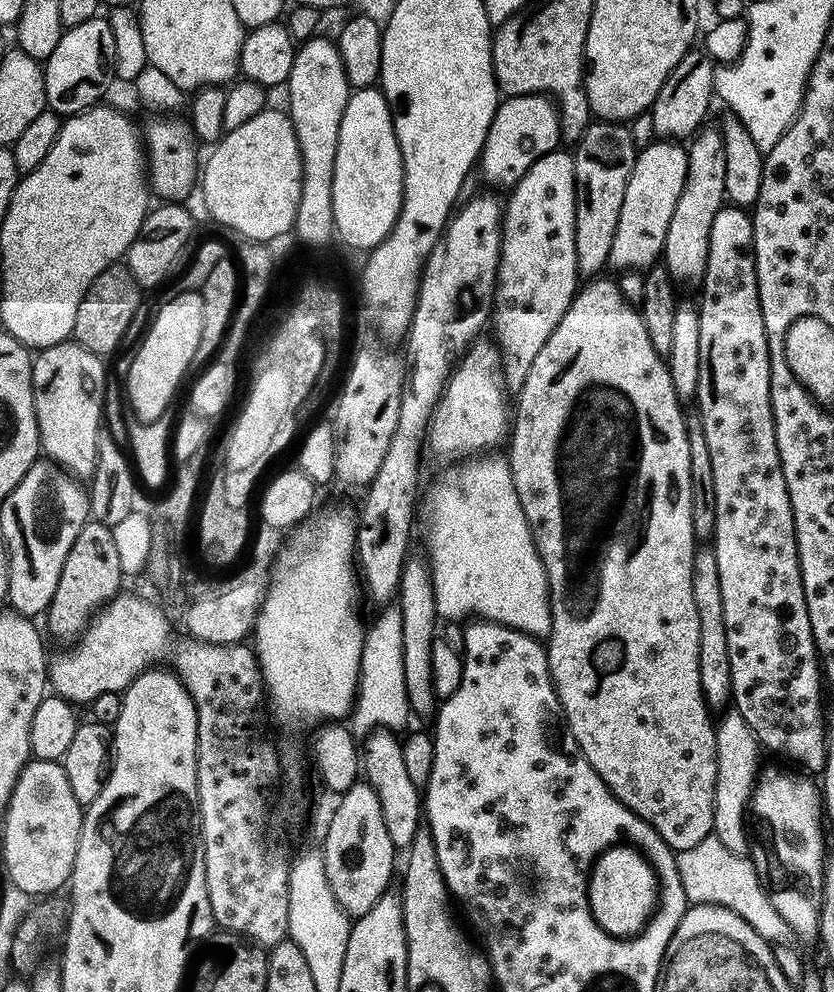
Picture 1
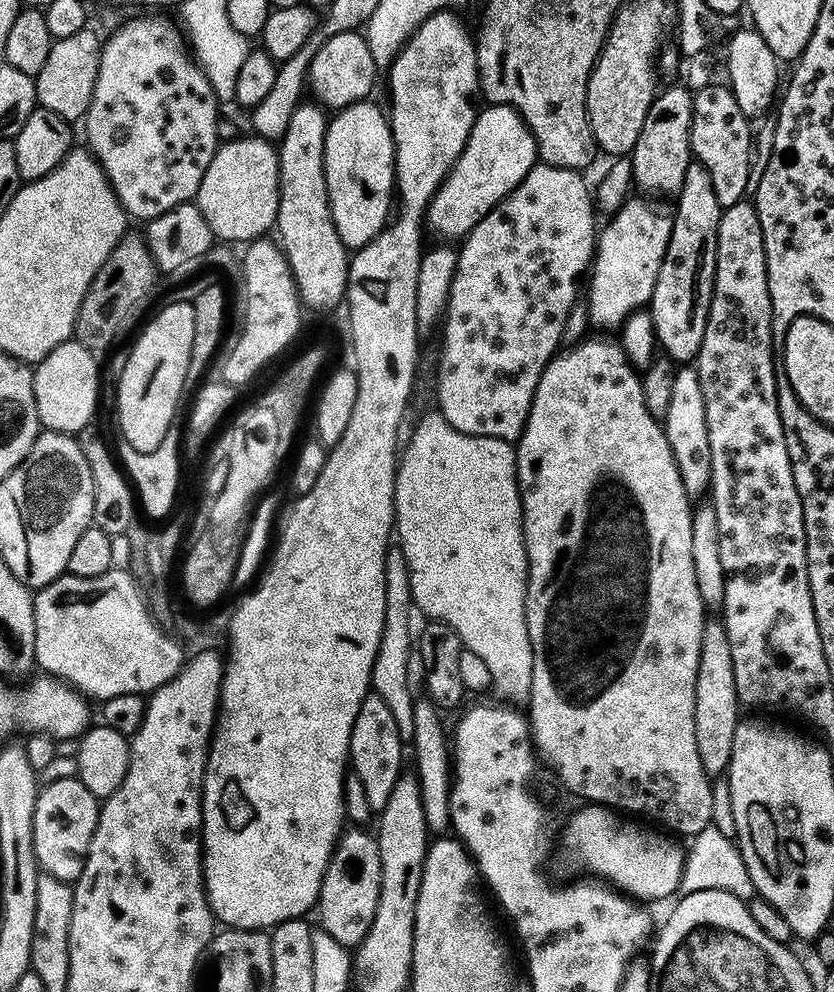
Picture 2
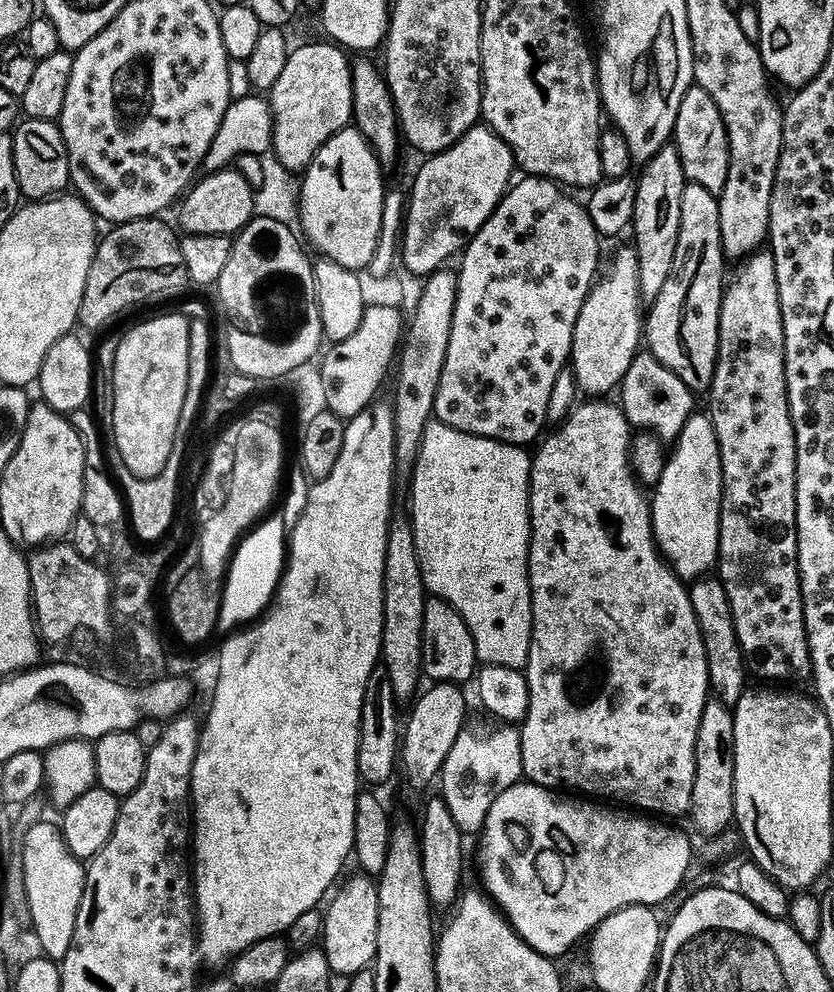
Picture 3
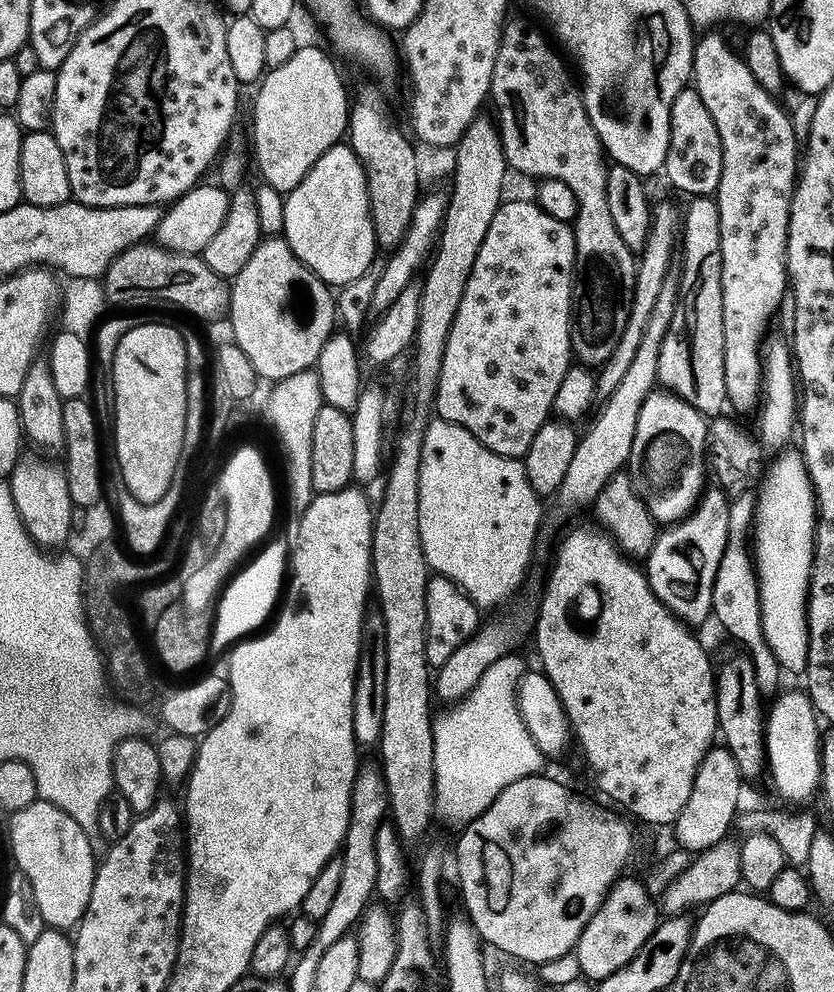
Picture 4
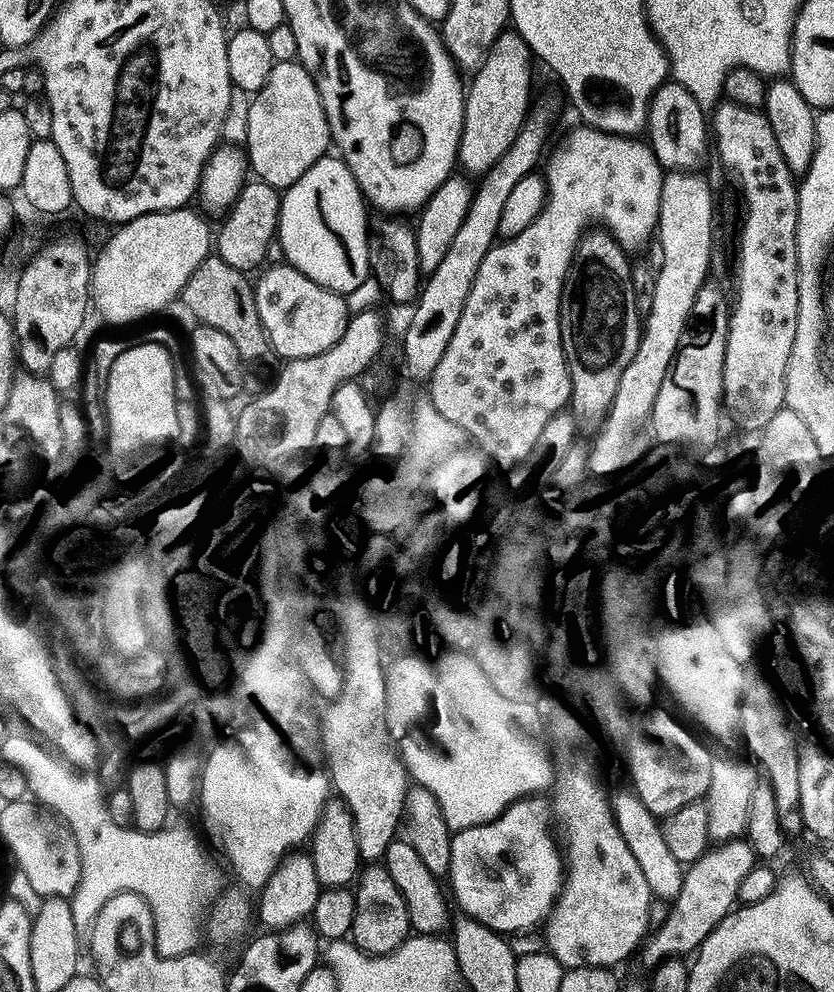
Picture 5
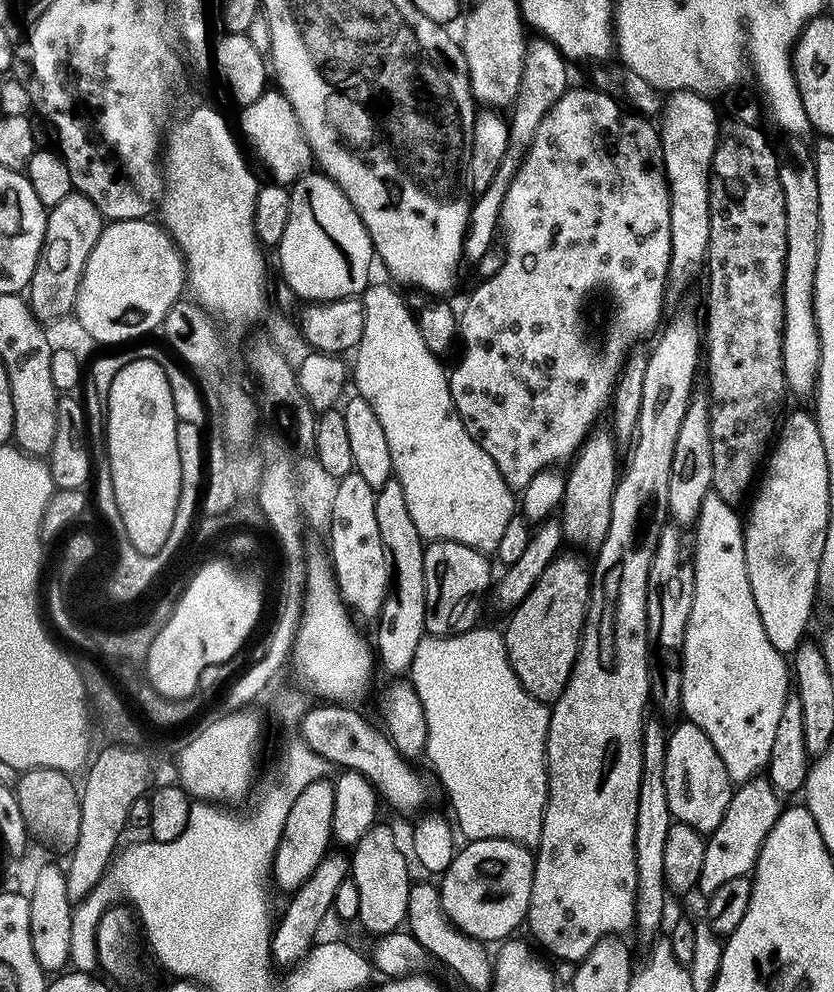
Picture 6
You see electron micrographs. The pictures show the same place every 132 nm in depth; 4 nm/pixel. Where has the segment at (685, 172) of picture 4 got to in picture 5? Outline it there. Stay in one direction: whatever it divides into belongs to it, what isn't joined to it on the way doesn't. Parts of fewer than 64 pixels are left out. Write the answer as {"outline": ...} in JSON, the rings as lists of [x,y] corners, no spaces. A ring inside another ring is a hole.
{"outline":[[[666,82],[652,96],[648,107],[647,143],[652,146],[652,153],[658,158],[660,167],[665,170],[696,170],[701,166],[704,155],[710,152],[710,120],[706,111],[698,106],[697,99],[686,88],[675,82]]]}

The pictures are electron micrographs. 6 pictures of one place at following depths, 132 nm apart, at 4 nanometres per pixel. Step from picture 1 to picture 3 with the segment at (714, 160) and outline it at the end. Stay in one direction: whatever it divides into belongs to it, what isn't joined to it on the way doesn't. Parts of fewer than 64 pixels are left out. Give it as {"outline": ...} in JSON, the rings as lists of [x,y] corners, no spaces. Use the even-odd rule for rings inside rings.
{"outline":[[[685,183],[682,190],[682,218],[678,221],[678,246],[674,246],[674,266],[658,298],[650,302],[642,324],[647,351],[662,366],[674,370],[693,394],[707,393],[714,378],[718,318],[724,297],[726,257],[720,229],[720,202],[706,186]]]}

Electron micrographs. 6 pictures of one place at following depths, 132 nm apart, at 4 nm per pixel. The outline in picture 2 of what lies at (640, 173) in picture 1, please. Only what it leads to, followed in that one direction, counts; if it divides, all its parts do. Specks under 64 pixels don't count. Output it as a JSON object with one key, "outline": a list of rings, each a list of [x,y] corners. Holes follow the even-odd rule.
{"outline":[[[628,198],[607,220],[608,225],[605,228],[603,225],[598,232],[586,301],[591,323],[612,328],[615,324],[616,327],[623,325],[633,312],[643,309],[651,301],[658,282],[658,270],[670,242],[672,216],[655,208],[648,200]]]}

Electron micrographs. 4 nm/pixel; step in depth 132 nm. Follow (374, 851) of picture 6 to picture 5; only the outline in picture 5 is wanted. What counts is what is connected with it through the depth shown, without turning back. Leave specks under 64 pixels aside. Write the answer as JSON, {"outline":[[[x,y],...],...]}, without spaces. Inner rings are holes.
{"outline":[[[380,864],[367,865],[359,875],[357,886],[350,933],[352,943],[370,956],[386,956],[395,952],[410,935],[407,905],[401,892],[389,872]]]}

